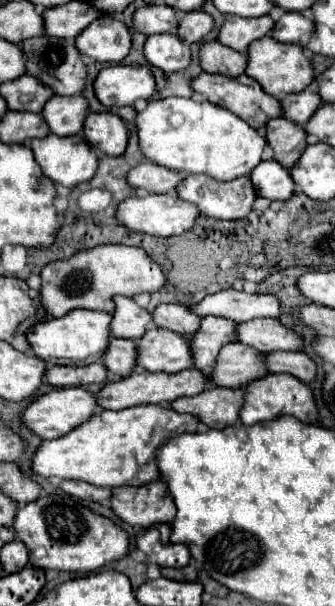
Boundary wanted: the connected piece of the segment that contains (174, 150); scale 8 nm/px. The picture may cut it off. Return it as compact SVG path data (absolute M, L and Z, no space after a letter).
M167 98L149 100L149 106L137 116L139 146L147 160L183 174L209 174L215 180L233 180L251 174L261 162L267 146L255 128L243 122L227 108L211 102L197 102L193 98Z

